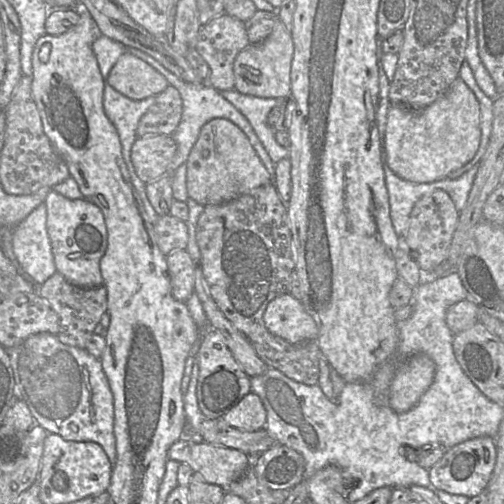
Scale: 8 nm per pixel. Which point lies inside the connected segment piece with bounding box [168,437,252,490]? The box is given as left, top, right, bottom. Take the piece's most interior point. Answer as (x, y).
(220, 465)

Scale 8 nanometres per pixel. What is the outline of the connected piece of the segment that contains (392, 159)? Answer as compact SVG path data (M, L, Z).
M459 76L440 98L421 111L390 104L384 150L390 169L402 179L413 183L446 179L473 159L480 140L480 105L473 91Z

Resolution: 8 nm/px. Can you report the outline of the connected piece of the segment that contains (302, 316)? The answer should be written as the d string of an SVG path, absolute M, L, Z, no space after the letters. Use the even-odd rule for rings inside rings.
M291 294L281 295L270 301L263 319L270 333L291 344L316 341L319 333L313 317Z

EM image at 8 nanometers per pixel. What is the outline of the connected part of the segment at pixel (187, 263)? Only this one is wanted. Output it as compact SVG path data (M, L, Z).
M186 249L167 255L171 293L175 299L186 303L194 292L196 264Z

